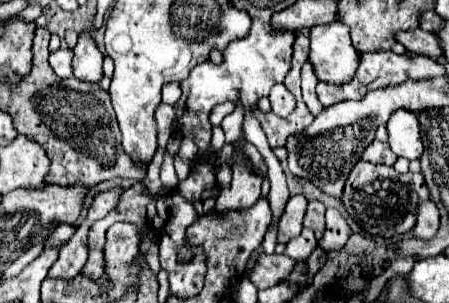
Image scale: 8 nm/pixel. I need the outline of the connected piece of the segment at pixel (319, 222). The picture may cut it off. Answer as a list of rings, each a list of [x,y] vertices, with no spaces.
[[[311,200],[303,218],[303,226],[315,232],[315,238],[321,240],[325,232],[325,206],[319,200]]]

